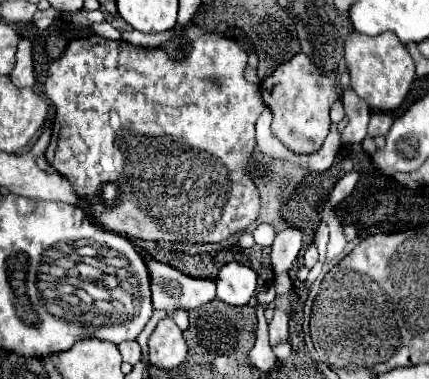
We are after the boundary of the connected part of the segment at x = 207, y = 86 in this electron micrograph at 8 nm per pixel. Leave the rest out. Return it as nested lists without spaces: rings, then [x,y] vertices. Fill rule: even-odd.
[[[189,29],[183,37],[183,57],[171,59],[167,57],[165,49],[145,49],[135,47],[123,39],[111,41],[99,35],[91,35],[85,39],[75,39],[69,43],[67,51],[51,63],[49,77],[44,82],[45,93],[55,105],[55,121],[53,121],[53,137],[45,151],[47,163],[69,179],[75,193],[89,201],[93,207],[101,205],[101,189],[105,183],[115,183],[119,187],[119,199],[115,205],[109,205],[109,217],[93,217],[93,221],[107,229],[115,231],[119,235],[131,237],[131,239],[143,239],[143,241],[177,241],[177,243],[189,243],[189,245],[201,245],[201,243],[219,243],[227,237],[245,231],[259,215],[261,209],[261,197],[251,181],[251,155],[255,149],[255,121],[265,109],[265,103],[259,95],[259,85],[253,85],[245,79],[243,71],[247,67],[247,53],[241,49],[236,40],[223,37],[221,33],[205,33],[201,29]]]

